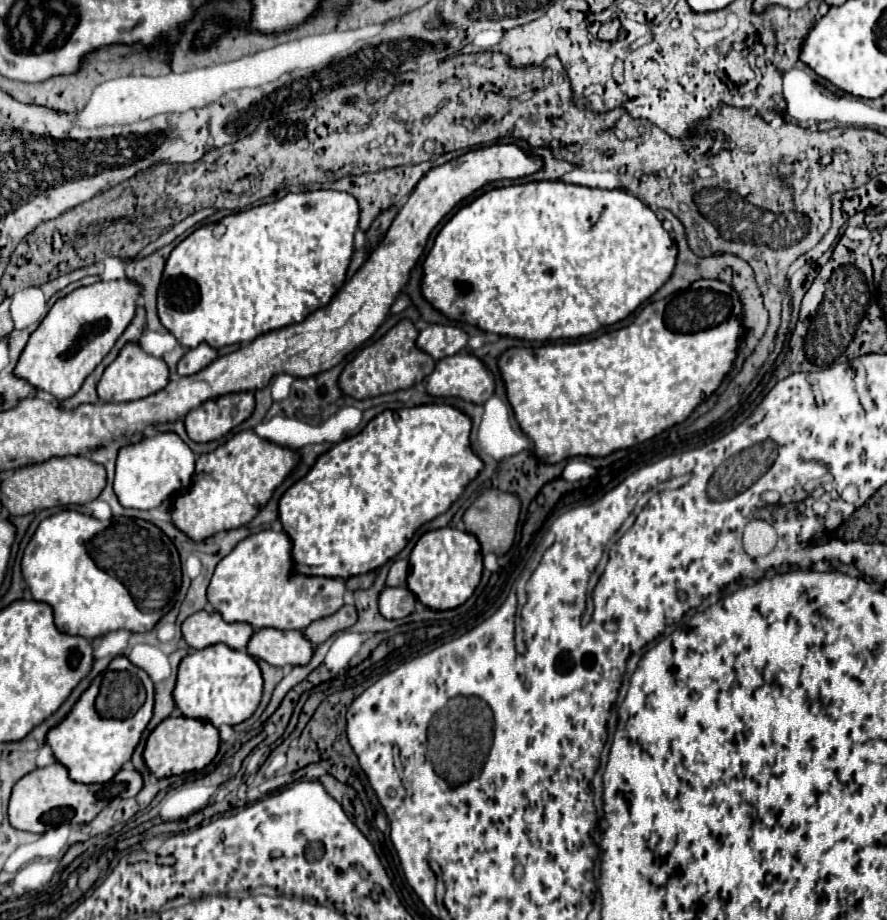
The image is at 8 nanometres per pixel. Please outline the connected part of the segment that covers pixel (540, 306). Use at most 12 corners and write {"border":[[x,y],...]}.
{"border":[[555,182],[463,206],[425,258],[449,320],[591,336],[673,274],[625,190]]}

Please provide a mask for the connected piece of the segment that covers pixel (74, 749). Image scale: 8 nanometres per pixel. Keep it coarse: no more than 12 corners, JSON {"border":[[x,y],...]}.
{"border":[[119,656],[47,734],[81,784],[109,782],[153,716]]}

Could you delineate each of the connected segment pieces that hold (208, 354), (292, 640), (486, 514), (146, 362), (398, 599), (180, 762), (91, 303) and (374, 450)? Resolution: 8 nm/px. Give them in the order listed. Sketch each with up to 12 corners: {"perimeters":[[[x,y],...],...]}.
{"perimeters":[[[199,344],[177,364],[179,376],[191,376],[217,358],[217,350]],[[261,628],[247,652],[271,666],[305,666],[303,630]],[[485,490],[465,510],[465,530],[483,554],[515,540],[521,502]],[[129,342],[97,384],[103,402],[163,390],[167,364]],[[407,586],[385,588],[379,612],[405,618],[415,610],[415,596]],[[165,718],[143,758],[159,776],[203,770],[219,730],[197,718]],[[143,286],[59,298],[15,374],[73,396],[133,322]],[[449,404],[385,410],[279,500],[295,570],[393,560],[483,470]]]}

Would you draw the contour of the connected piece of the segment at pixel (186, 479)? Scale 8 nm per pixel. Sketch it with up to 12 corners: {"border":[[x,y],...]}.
{"border":[[177,434],[119,452],[123,508],[153,510],[191,486],[195,454]]}

